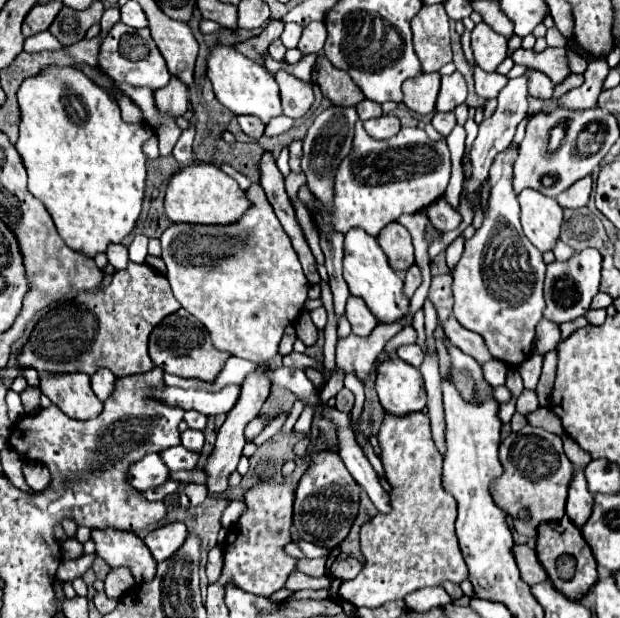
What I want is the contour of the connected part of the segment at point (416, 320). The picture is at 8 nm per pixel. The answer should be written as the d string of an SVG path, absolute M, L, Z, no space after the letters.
M419 309L419 311L415 313L415 317L413 317L413 323L411 323L411 325L413 325L415 329L417 329L417 335L419 335L419 339L417 339L417 343L419 343L419 345L421 345L423 349L425 349L424 322L425 322L424 311L421 311L421 309Z

